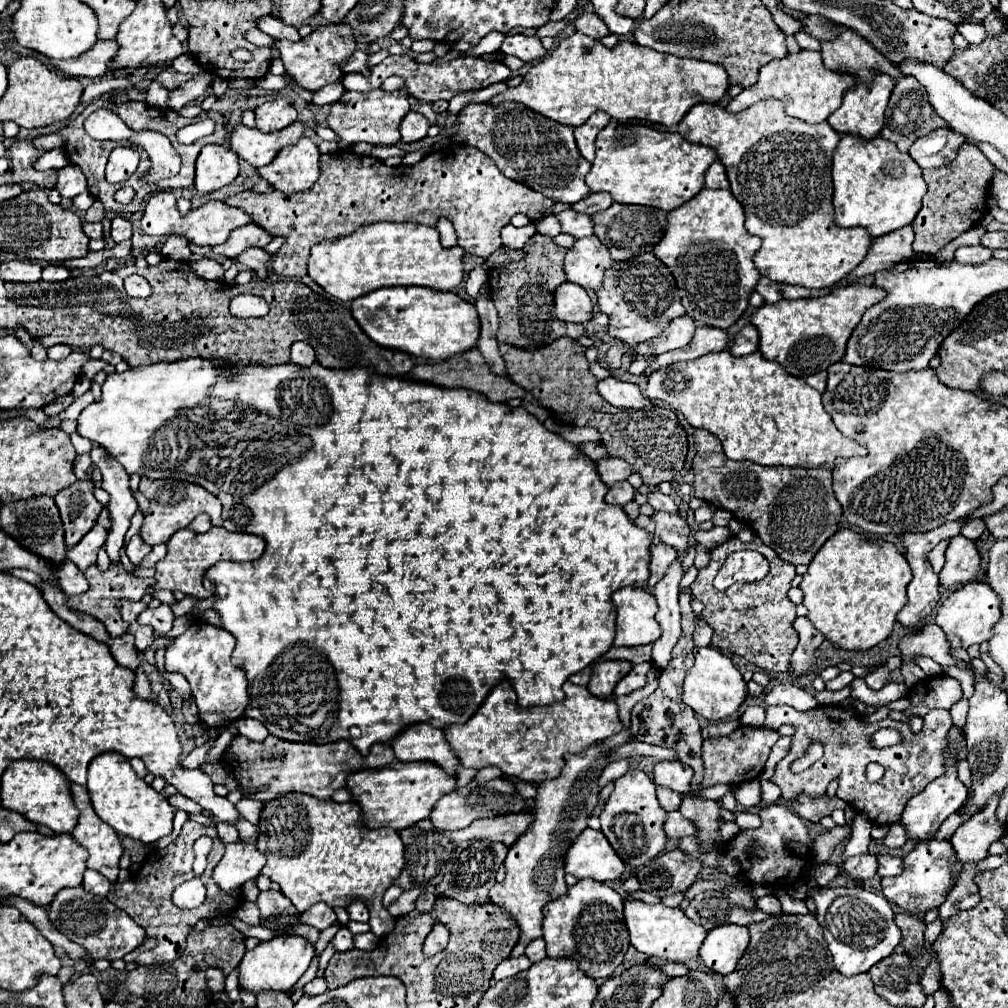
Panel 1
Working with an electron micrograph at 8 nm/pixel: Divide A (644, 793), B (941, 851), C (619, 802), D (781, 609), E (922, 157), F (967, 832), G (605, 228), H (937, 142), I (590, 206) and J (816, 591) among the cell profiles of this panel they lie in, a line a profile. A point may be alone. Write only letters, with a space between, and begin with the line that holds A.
A C
B
D
E H
F
G
I
J

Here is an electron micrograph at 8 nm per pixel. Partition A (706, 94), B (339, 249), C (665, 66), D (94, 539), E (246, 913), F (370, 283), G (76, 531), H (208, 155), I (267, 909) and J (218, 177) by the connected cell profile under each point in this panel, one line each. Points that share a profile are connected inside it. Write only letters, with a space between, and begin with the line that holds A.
A C
B F
D
E
G
H J
I

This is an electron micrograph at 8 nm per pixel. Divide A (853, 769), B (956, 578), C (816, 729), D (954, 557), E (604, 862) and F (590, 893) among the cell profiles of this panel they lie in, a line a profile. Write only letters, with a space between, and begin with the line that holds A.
A C
B D
E
F

